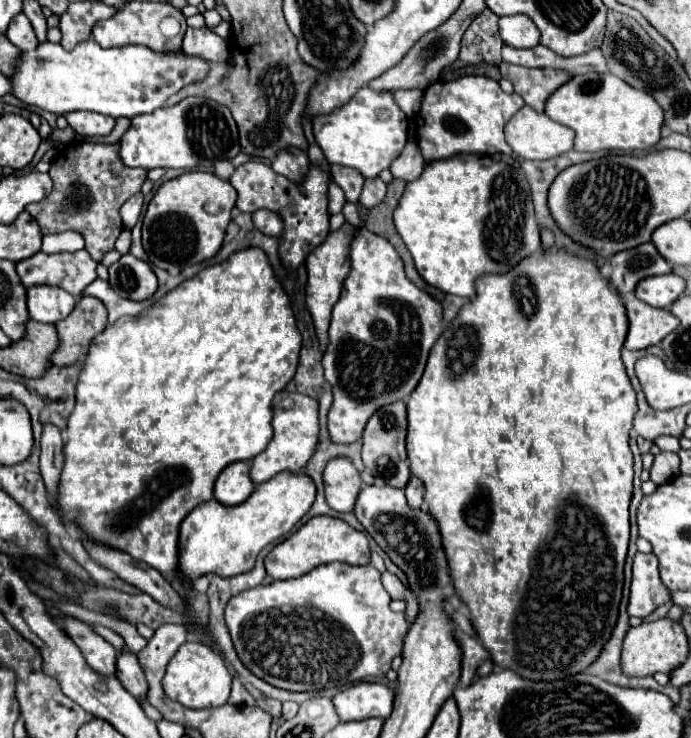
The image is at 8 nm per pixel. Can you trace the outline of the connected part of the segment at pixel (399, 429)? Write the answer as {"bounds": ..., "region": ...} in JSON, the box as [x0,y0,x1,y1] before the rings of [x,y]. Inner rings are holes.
{"bounds":[363,400,409,488],"region":[[[403,400],[379,408],[367,422],[363,432],[363,464],[375,476],[383,478],[385,484],[405,488],[409,482],[409,460],[407,460],[407,406]]]}

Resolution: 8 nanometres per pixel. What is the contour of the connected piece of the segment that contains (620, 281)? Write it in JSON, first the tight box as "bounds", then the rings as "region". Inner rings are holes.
{"bounds":[609,242,671,296],"region":[[[645,242],[641,246],[617,252],[609,260],[609,264],[613,270],[609,280],[621,296],[635,290],[637,282],[647,278],[647,276],[671,272],[671,266],[667,264],[667,260],[663,256],[659,256],[657,248],[651,242]]]}

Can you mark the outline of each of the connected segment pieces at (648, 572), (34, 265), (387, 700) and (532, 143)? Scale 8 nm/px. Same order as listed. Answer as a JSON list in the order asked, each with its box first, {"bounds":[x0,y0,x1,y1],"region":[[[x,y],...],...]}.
[{"bounds":[627,552,671,618],"region":[[[637,552],[633,560],[633,582],[631,582],[631,596],[627,606],[629,616],[645,618],[667,600],[671,600],[671,594],[661,584],[657,556],[653,556],[653,552],[649,554]]]},{"bounds":[17,252,97,298],"region":[[[37,252],[27,260],[17,262],[17,272],[25,288],[31,286],[57,286],[71,292],[75,298],[97,278],[97,262],[89,256],[89,252],[59,252],[45,254]]]},{"bounds":[333,681,393,722],"region":[[[361,681],[350,685],[340,691],[337,696],[333,696],[333,706],[341,718],[341,722],[351,722],[351,720],[365,720],[365,718],[387,718],[393,708],[393,690],[389,690],[383,684],[373,684]]]},{"bounds":[505,106,573,160],"region":[[[523,106],[505,126],[507,144],[523,160],[547,160],[573,148],[573,130]]]}]

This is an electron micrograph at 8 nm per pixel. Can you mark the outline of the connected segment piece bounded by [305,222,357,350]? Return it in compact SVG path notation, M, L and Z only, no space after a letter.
M345 222L339 230L329 232L325 242L319 244L305 260L307 274L309 274L307 288L305 288L307 290L307 308L309 308L311 316L313 316L313 322L315 322L315 328L317 328L317 336L319 336L319 342L321 342L321 350L325 350L325 344L327 344L327 328L329 328L329 322L331 322L331 308L339 300L343 280L347 278L349 268L351 268L349 252L351 252L351 240L353 240L353 232L355 230L357 230L355 226Z

